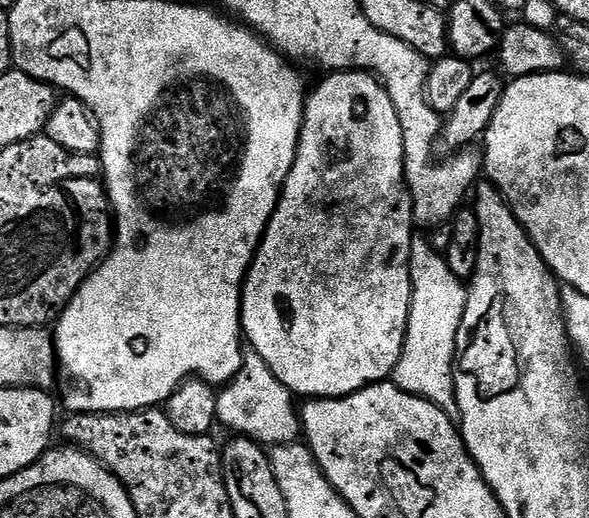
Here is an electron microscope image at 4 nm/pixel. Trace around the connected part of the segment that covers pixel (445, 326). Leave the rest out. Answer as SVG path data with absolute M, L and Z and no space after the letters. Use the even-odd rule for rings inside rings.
M417 237L413 240L413 248L409 258L409 272L413 282L413 300L409 306L409 324L405 334L405 344L393 370L391 382L409 395L418 395L419 398L426 399L428 403L434 403L439 410L447 413L450 419L457 421L460 420L461 414L455 393L453 368L457 358L457 334L465 312L467 287L462 280L455 277L455 273L451 273L448 258L442 252L436 251L430 240L425 237L423 239Z

